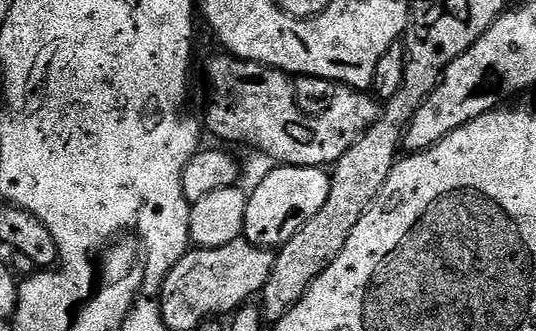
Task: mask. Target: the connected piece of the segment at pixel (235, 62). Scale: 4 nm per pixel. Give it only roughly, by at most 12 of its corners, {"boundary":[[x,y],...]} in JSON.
{"boundary":[[218,52],[205,129],[333,167],[377,97]]}

